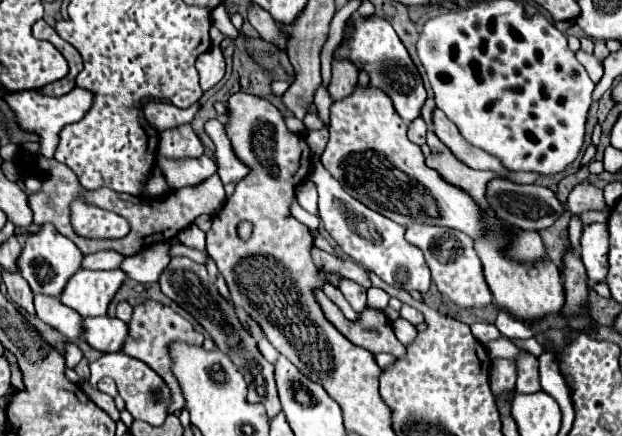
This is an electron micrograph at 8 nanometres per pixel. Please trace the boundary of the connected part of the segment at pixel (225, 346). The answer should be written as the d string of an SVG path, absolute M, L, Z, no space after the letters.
M174 257L168 263L168 267L162 271L158 283L160 283L162 293L166 297L174 299L174 303L178 303L184 311L188 311L204 327L204 331L214 339L216 347L222 349L234 361L234 365L240 369L240 373L244 375L246 383L248 383L248 401L262 403L266 407L268 419L276 417L276 413L280 413L280 401L278 401L278 393L276 393L272 363L268 363L260 355L260 351L256 347L256 341L240 325L240 321L236 317L236 311L234 311L234 305L230 301L222 299L216 285L210 281L206 267L194 263L188 257Z

